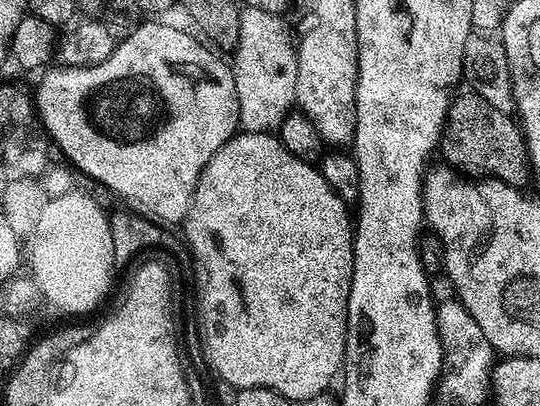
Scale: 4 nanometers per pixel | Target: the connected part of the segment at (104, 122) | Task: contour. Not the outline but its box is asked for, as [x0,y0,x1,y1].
[33,22,240,226]

